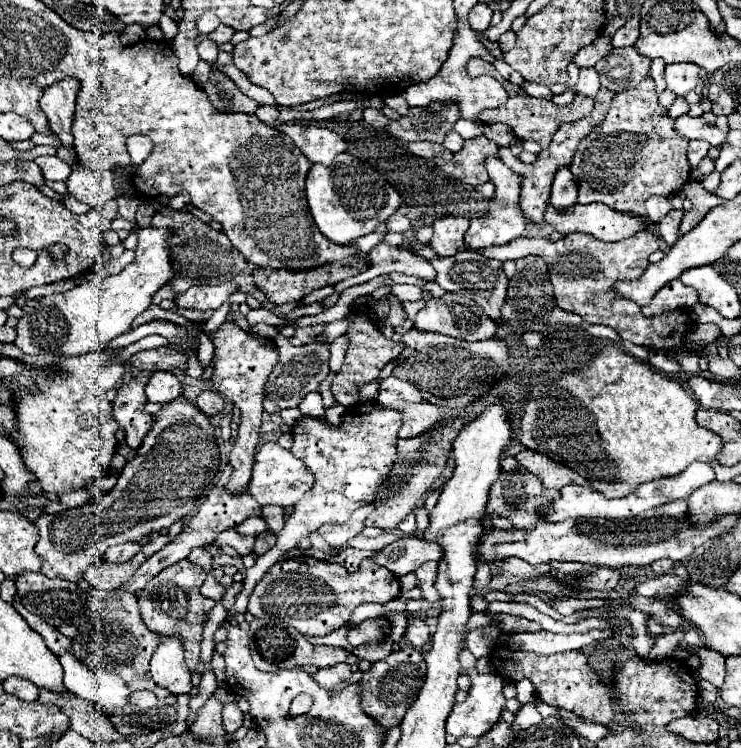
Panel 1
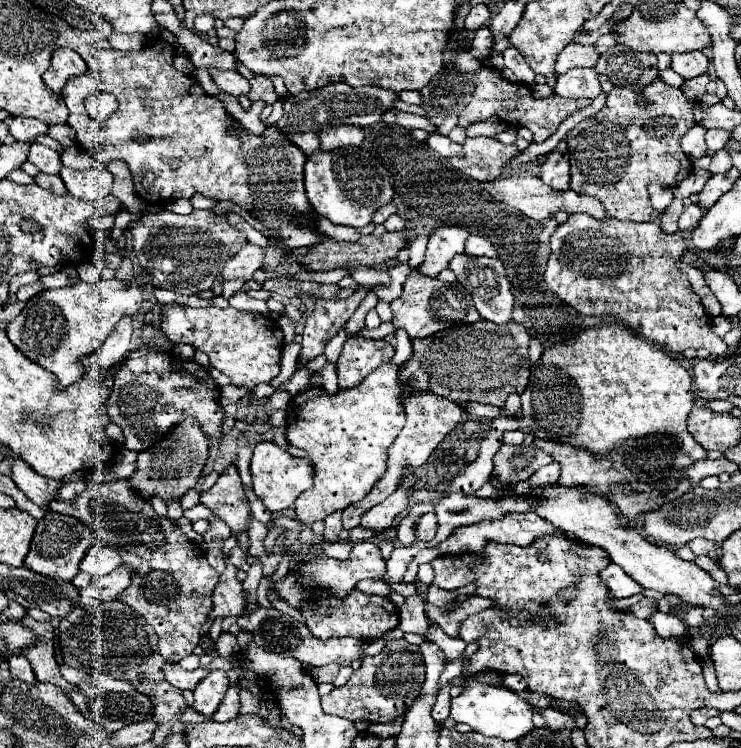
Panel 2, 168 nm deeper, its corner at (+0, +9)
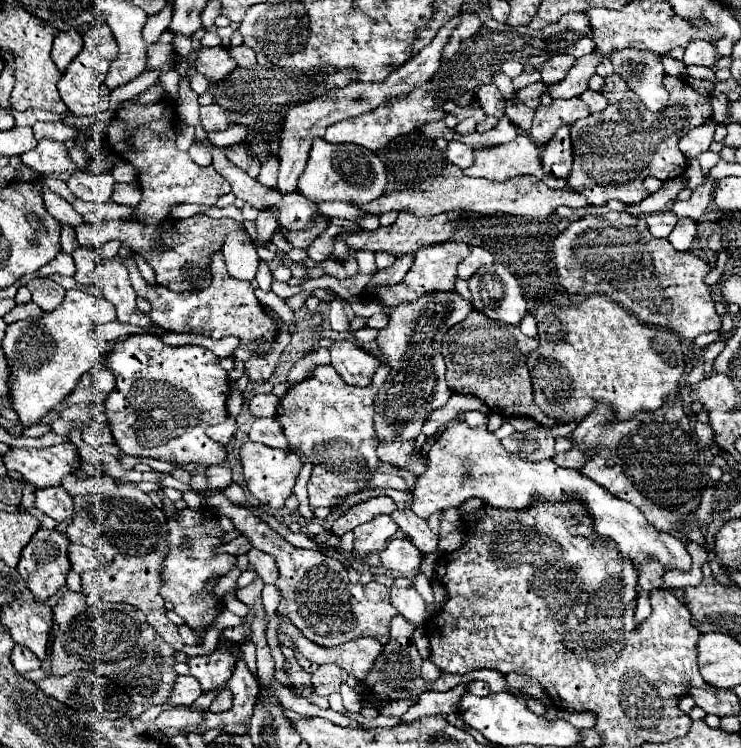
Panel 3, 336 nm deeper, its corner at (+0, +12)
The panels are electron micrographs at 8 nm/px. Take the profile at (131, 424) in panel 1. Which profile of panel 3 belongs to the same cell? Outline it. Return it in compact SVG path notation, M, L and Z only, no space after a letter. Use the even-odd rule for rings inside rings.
M133 334L127 340L115 344L107 356L107 366L115 374L117 386L109 394L107 422L111 426L117 446L129 456L147 456L173 464L183 462L203 462L203 464L229 464L227 448L211 440L205 430L227 422L227 396L229 396L229 378L227 370L217 364L217 356L199 346L167 346L153 334Z

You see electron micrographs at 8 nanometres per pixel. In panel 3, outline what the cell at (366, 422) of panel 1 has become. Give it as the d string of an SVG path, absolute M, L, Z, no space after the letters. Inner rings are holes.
M381 364L371 384L359 388L345 384L333 366L317 366L307 380L293 384L283 396L275 418L281 422L289 444L305 452L313 462L313 474L307 484L311 510L337 506L337 500L365 488L377 472L379 458L375 448L379 442L373 426L373 400L387 376L389 366Z

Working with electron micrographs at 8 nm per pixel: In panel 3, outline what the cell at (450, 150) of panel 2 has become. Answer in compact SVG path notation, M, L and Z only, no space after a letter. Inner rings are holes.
M457 140L447 142L447 150L445 152L447 152L449 162L459 166L461 170L473 164L473 150L469 146L465 146L463 142L457 142Z

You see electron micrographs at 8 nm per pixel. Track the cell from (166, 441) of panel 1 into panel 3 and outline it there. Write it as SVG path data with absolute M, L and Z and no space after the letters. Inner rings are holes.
M39 528L35 532L35 536L31 538L31 542L27 544L27 548L21 552L21 560L19 560L19 574L23 576L23 580L27 582L29 590L33 592L33 596L43 602L49 596L53 596L59 588L65 586L65 578L67 572L71 570L71 562L69 562L69 536L65 532L59 532L55 528Z

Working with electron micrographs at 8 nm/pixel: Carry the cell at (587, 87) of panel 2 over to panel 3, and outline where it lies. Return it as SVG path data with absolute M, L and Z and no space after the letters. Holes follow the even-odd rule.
M585 90L585 92L581 94L581 100L583 100L585 104L589 104L591 112L601 112L601 110L605 110L605 108L607 108L607 100L605 100L605 96L603 96L601 92Z

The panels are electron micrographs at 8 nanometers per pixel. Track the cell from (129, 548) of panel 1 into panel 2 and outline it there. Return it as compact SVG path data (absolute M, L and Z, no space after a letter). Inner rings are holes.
M91 547L85 553L85 559L81 561L81 571L89 573L93 579L101 579L109 575L113 569L121 565L121 557L111 547Z

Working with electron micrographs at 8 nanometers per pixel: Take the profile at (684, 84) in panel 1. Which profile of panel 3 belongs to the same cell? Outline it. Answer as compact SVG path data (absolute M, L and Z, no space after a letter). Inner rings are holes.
M691 40L689 46L685 48L685 56L683 56L683 62L685 66L707 66L711 68L715 64L715 48L711 42L705 42L705 40Z

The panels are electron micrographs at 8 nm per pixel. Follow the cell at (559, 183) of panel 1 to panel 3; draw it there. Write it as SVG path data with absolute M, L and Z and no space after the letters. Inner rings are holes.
M559 128L549 140L549 144L543 150L541 156L543 170L551 178L561 178L567 180L573 164L573 150L571 150L571 140L569 140L569 128Z

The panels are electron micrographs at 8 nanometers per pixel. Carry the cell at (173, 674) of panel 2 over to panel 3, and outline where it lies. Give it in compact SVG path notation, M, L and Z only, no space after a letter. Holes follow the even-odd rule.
M177 676L175 688L173 688L167 704L191 706L199 696L201 696L201 688L197 684L197 678L193 678L193 676Z

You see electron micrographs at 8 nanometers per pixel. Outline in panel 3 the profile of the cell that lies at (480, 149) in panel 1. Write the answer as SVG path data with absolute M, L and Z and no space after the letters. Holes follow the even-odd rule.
M519 134L513 142L489 146L489 148L475 148L473 150L475 164L465 168L463 174L467 176L481 176L493 182L505 182L521 174L531 174L541 178L551 188L565 188L563 180L549 178L541 168L541 158L537 144L527 134Z

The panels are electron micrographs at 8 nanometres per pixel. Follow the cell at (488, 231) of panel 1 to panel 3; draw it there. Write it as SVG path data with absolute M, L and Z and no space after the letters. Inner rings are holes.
M473 246L473 248L471 248L471 254L459 264L459 276L461 276L463 280L467 280L467 276L471 276L479 266L491 264L491 262L495 262L495 258L493 258L491 252L487 252L487 250L481 248L481 246Z

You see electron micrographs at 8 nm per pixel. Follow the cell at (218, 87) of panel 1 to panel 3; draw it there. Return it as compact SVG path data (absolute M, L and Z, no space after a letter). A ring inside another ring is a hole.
M203 46L203 48L197 52L195 68L197 68L197 72L201 72L211 84L217 84L217 82L225 80L225 78L237 68L237 62L227 54L227 48L223 48L223 46L215 46L215 48Z

